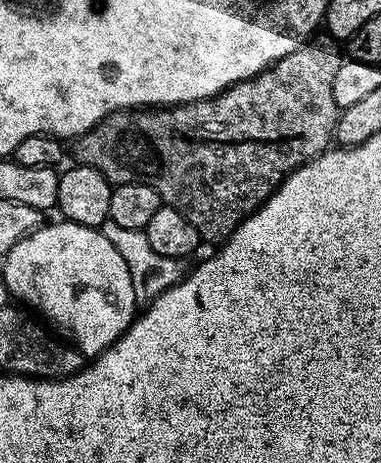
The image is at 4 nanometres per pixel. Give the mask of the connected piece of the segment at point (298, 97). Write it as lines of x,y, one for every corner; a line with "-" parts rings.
336,41
316,42
303,43
261,75
235,83
212,99
107,115
94,129
75,140
75,162
98,169
113,185
150,185
163,206
178,209
198,229
205,244
219,245
232,236
246,216
254,214
276,192
290,172
323,155
333,142
342,110
334,101
334,77
342,62
342,47

